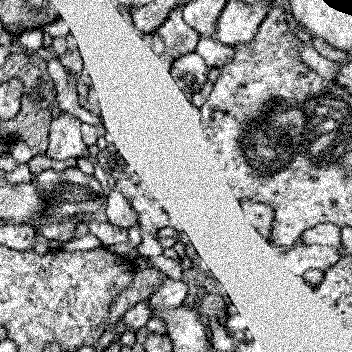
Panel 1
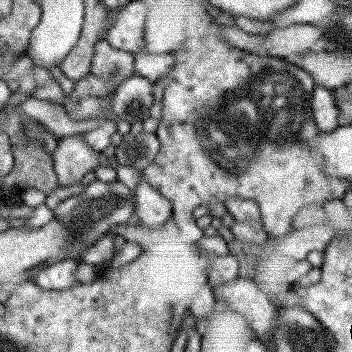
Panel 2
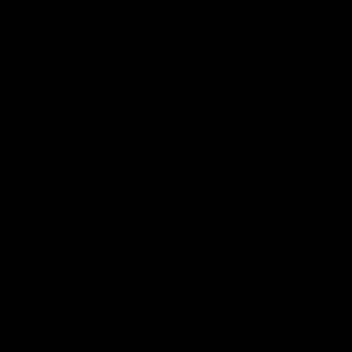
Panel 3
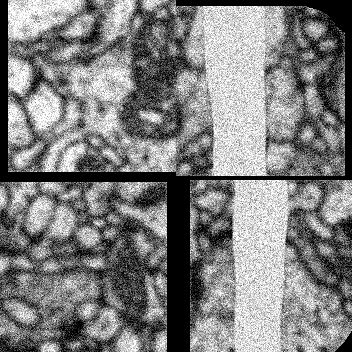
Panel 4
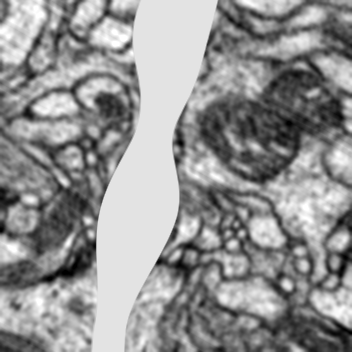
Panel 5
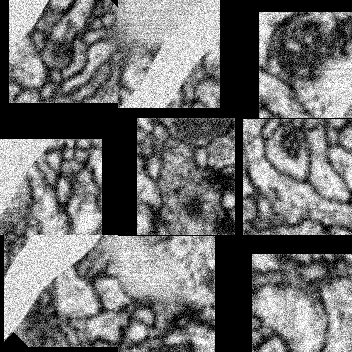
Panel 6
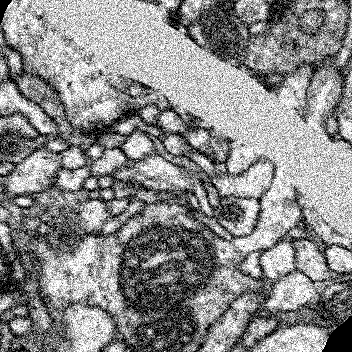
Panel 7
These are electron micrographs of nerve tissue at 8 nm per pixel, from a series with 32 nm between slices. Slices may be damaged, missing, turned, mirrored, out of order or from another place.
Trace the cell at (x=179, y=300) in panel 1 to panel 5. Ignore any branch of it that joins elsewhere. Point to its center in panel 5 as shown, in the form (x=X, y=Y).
(x=236, y=264)

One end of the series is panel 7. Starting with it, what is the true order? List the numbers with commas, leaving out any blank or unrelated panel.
7, 6, 5, 4, 2, 1

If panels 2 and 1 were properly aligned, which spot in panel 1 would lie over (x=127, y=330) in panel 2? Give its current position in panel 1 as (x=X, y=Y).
(x=63, y=307)

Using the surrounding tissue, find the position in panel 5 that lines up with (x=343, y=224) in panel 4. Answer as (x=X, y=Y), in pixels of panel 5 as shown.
(x=225, y=310)

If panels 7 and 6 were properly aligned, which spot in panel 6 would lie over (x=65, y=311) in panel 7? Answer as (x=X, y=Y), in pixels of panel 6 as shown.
(x=322, y=306)

